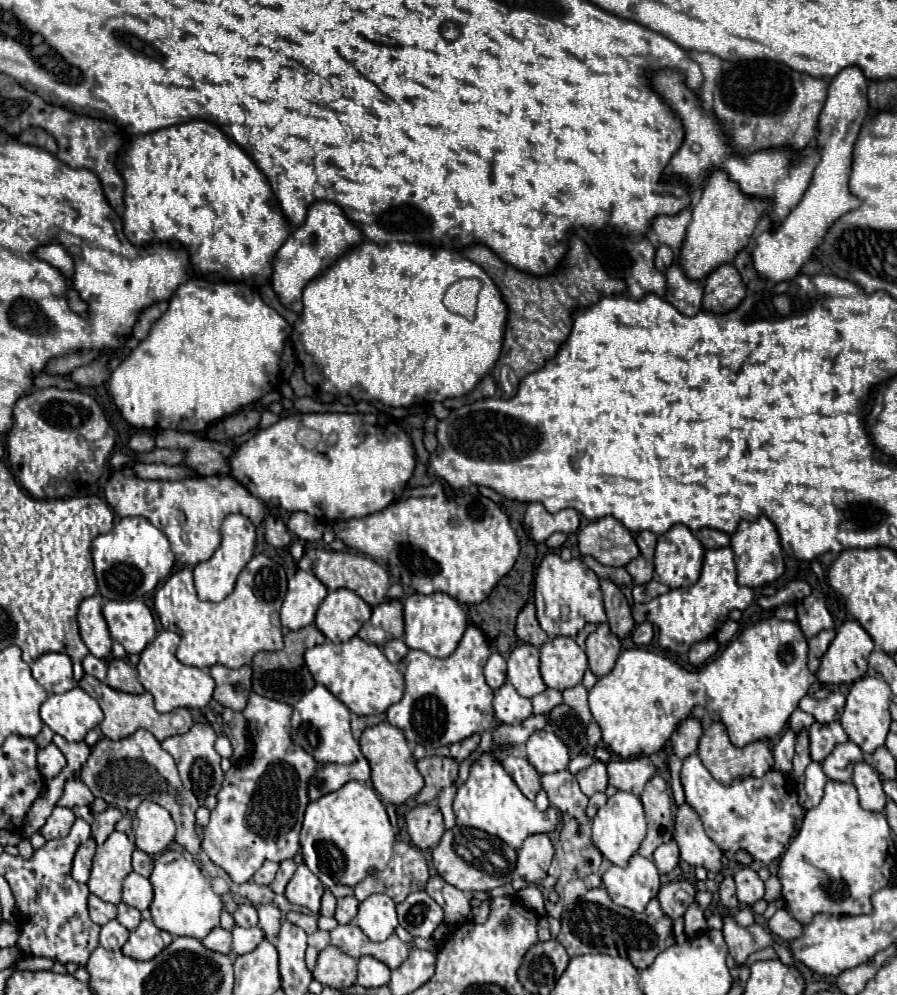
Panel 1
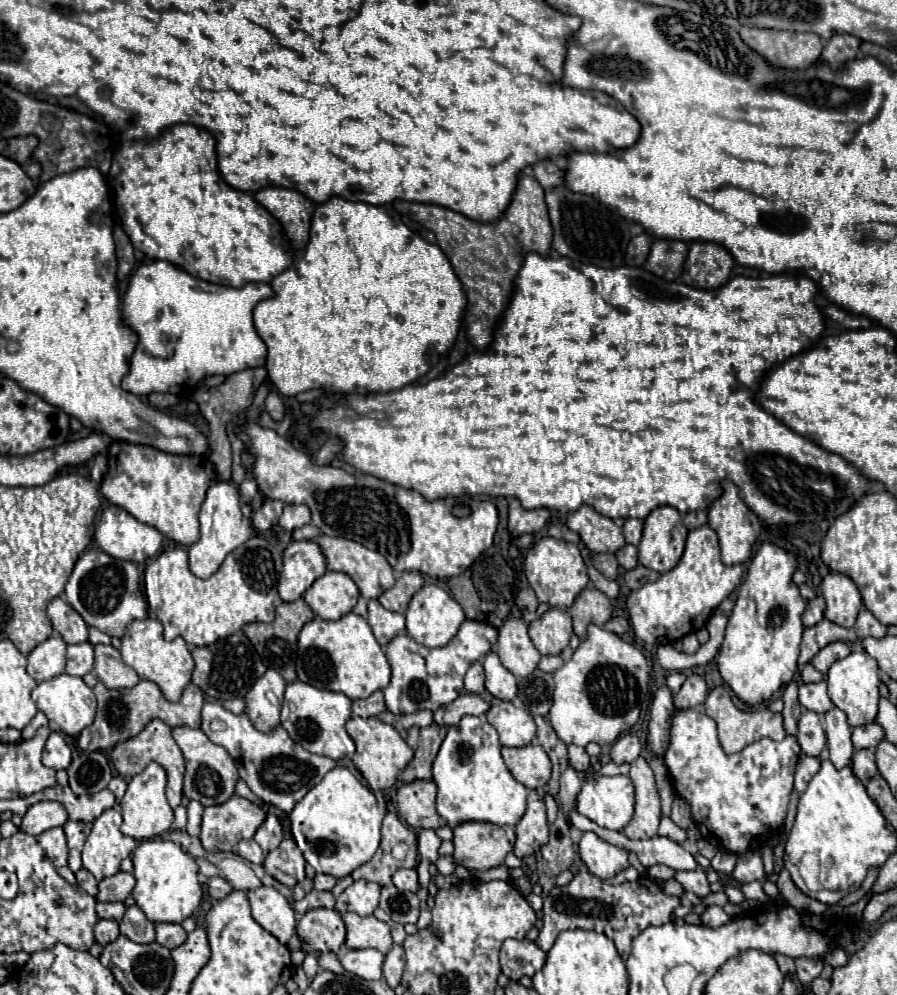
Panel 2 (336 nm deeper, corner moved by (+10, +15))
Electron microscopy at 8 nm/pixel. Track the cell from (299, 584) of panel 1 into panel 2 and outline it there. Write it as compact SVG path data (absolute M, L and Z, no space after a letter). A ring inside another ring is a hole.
M304 539L294 541L284 549L284 567L278 579L282 601L296 601L304 591L326 573L326 557L318 543Z

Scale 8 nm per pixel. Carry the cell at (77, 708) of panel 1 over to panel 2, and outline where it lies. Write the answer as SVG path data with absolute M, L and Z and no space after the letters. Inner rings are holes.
M62 673L62 675L56 675L54 679L38 683L38 687L32 691L32 701L50 721L54 721L70 737L78 737L82 729L92 725L94 721L96 697L92 689L80 677L72 677L68 673Z

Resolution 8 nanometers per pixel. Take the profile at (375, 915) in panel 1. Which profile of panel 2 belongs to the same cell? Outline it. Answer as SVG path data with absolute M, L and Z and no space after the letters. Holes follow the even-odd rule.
M358 879L336 899L336 909L342 915L346 911L354 911L364 917L374 913L374 909L378 907L378 899L380 899L380 885Z

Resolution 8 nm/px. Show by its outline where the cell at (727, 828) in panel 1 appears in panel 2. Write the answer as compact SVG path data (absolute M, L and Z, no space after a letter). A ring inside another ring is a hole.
M696 707L682 709L672 717L670 743L668 749L664 751L664 763L668 767L676 795L680 795L690 805L692 817L702 833L702 839L706 839L716 847L724 847L724 851L740 855L744 851L758 849L766 839L770 839L774 833L780 831L786 819L794 779L792 775L800 753L802 749L798 745L798 739L794 735L786 735L784 741L772 741L768 737L758 739L746 745L742 751L728 755L724 753L718 741L716 723L706 715L702 707Z

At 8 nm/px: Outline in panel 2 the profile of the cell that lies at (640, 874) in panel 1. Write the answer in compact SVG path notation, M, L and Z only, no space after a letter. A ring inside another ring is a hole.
M586 831L578 843L578 855L588 871L600 879L614 877L628 867L628 853L616 845L602 841L596 833Z

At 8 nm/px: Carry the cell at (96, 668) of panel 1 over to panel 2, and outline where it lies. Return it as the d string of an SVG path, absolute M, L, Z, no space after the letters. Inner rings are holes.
M88 641L78 643L78 645L68 645L68 653L66 653L68 675L84 677L86 673L92 671L92 667L94 667L94 649Z

